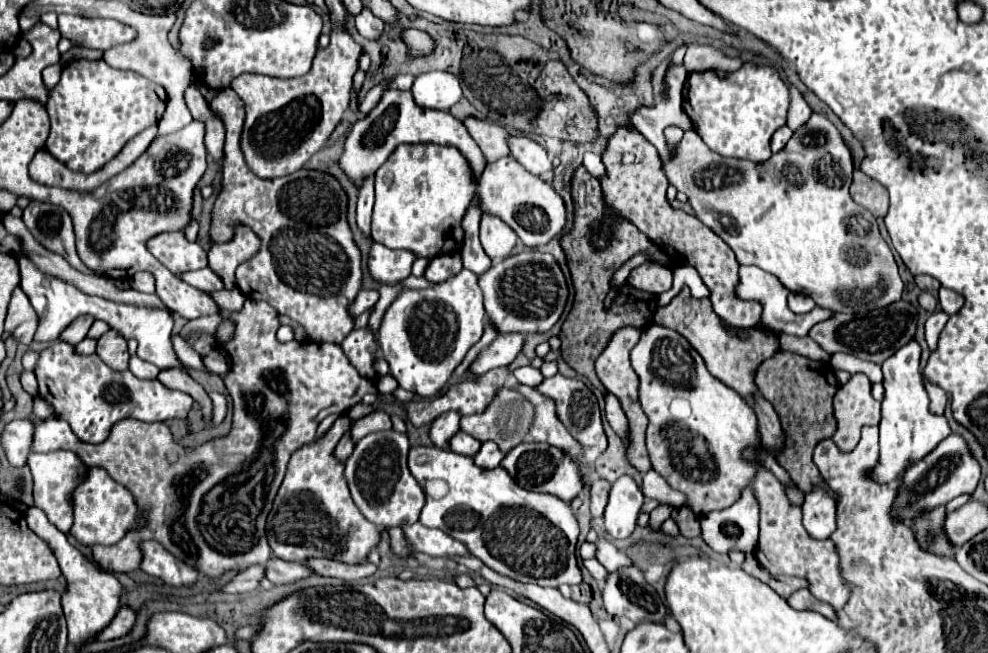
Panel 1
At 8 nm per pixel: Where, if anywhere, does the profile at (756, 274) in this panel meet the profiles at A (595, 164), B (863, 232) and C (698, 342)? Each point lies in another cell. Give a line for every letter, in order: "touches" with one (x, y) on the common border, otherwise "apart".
A: apart
B: touches (767, 272)
C: touches (769, 330)

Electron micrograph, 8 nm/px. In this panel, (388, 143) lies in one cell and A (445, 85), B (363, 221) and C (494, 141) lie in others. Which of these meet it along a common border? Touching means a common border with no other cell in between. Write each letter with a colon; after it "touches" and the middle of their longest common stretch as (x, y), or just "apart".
A: touches (425, 108)
B: touches (365, 179)
C: touches (474, 141)

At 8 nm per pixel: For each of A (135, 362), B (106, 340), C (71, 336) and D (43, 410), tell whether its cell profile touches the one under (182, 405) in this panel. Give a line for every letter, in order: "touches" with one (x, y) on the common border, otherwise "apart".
A: touches (140, 378)
B: touches (108, 364)
C: touches (66, 342)
D: touches (48, 404)

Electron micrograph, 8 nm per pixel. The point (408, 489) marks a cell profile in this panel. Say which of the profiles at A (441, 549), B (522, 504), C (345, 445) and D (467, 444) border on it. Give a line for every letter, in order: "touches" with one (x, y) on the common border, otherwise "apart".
A: touches (408, 522)
B: touches (410, 470)
C: touches (350, 453)
D: apart

